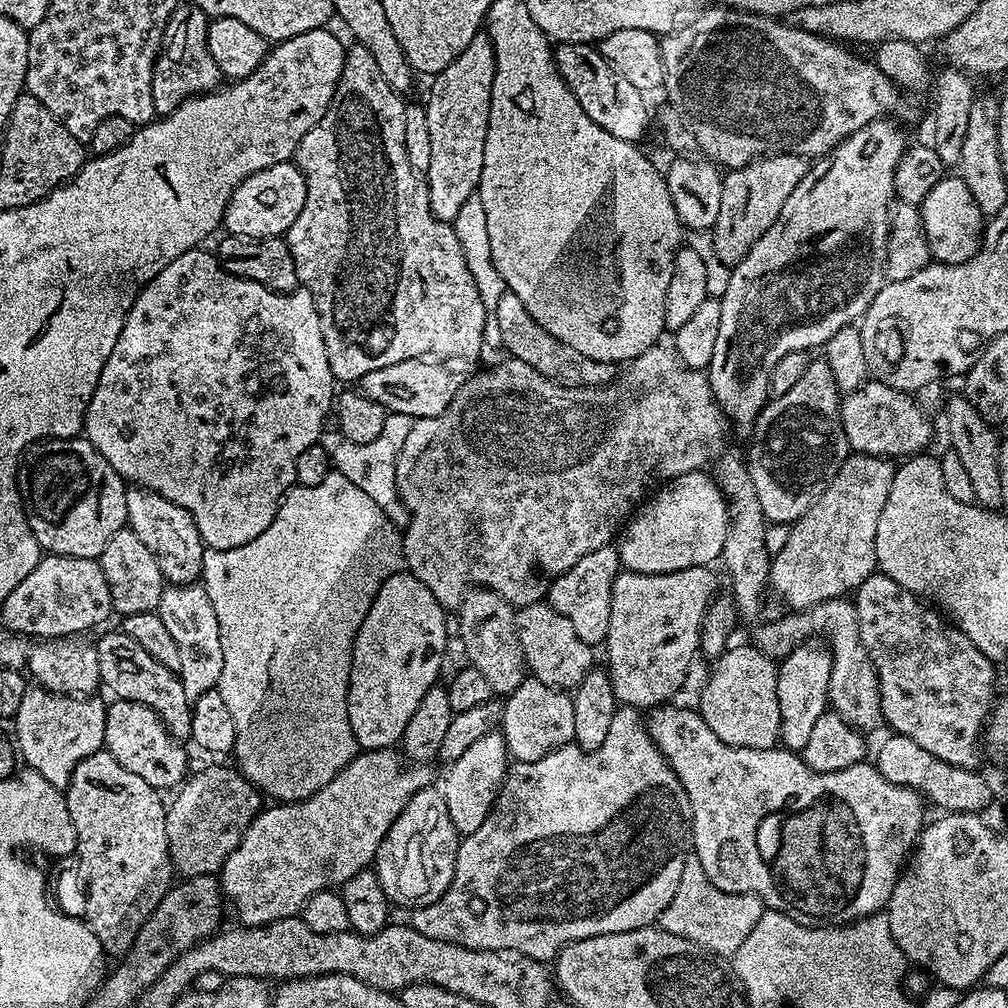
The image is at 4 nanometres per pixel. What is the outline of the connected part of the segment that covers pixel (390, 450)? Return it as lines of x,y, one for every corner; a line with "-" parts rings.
397,412
389,413
385,425
382,426
382,434
374,441
364,444
342,440
339,441
340,444
334,450
333,467
335,471
349,478
354,486
361,487
374,502
377,502
382,512
390,518
390,522
401,530
408,525
409,512
397,493
396,464
402,446
405,445
406,437
412,429
412,421
413,417
408,415

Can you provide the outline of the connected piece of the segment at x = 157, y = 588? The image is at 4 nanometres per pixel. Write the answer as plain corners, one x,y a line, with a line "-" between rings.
125,526
122,530
118,530
118,534
110,538
110,546
102,550
98,559
102,574
106,574
106,586
110,586
113,613
126,617
159,609
166,587
164,575
162,570
158,570
158,562
154,562
154,554
146,550
146,545
131,528

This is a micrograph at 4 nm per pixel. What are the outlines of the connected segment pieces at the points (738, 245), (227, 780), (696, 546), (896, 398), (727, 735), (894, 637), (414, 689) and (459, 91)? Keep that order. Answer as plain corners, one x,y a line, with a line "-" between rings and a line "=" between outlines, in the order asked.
777,152
775,156
760,156
746,166
731,169
724,176
722,207
718,210
716,225
710,230
710,246
723,264
735,266
746,258
754,242
774,226
778,214
782,214
782,206
786,206
786,198
794,194
794,186
802,182
809,167
809,161
803,156
=
212,764
195,772
175,789
176,797
166,808
168,853
180,878
219,873
224,859
242,842
244,831
262,808
261,793
235,767
=
707,471
687,472
655,489
632,513
618,536
620,563
629,572
673,572
690,566
711,565
724,551
730,505
=
875,378
869,379
859,388
852,389
840,402
841,422
851,449
858,454
885,458
907,458
923,453
927,449
924,447
932,440
932,424
914,399
916,398
913,395
895,391
=
748,644
729,647
715,657
713,664
716,665
700,692
698,711
706,726
710,726
724,744
743,748
775,748
780,740
778,664
762,649
=
879,570
873,572
872,576
866,578
866,582
862,582
862,586
856,589
854,603
856,605
858,624
860,626
860,641
864,644
864,648
867,650
868,656
871,658
872,664
876,668
876,673
880,679
880,705
884,707
883,723
885,725
889,724
892,727
891,731
895,735
905,736
914,742
918,742
918,746
922,746
922,750
930,750
930,754
942,758
944,762
950,762
959,768
979,769
981,767
979,765
980,752
982,756
982,733
994,707
992,687
996,684
997,668
994,661
986,658
986,654
982,654
982,650
978,650
978,646
974,646
974,642
970,642
970,638
966,638
966,634
962,634
962,630
945,619
935,607
929,606
921,597
916,596
910,590
898,586
898,582
894,582
894,578
885,576
=
401,570
390,578
386,578
386,582
382,582
366,618
362,618
362,626
358,630
358,634
352,639
352,665
348,679
348,717
350,718
350,730
361,749
392,748
403,741
406,722
410,722
410,718
414,718
414,710
418,710
426,690
430,690
439,681
436,679
440,676
440,667
444,664
444,651
447,650
448,643
450,643
450,637
446,630
446,609
440,605
438,598
434,598
434,594
430,594
430,590
426,590
426,586
422,586
422,582
418,582
418,578
414,578
407,570
=
481,34
446,66
431,81
432,89
428,92
424,113
430,125
430,166
426,173
426,183
430,194
430,206
432,213
439,220
451,221
462,210
462,202
466,198
477,195
480,179
482,178
482,162
486,158
486,130
490,122
490,94
494,86
494,74
496,73
496,59
492,49
492,41
487,35

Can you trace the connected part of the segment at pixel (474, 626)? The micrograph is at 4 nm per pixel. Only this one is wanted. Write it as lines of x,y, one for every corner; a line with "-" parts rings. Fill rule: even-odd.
473,588
461,602
458,609
460,622
459,643
464,643
468,651
467,663
478,669
490,682
490,690
500,698
506,698
526,679
526,665
522,652
522,642
516,633
517,609
488,588

